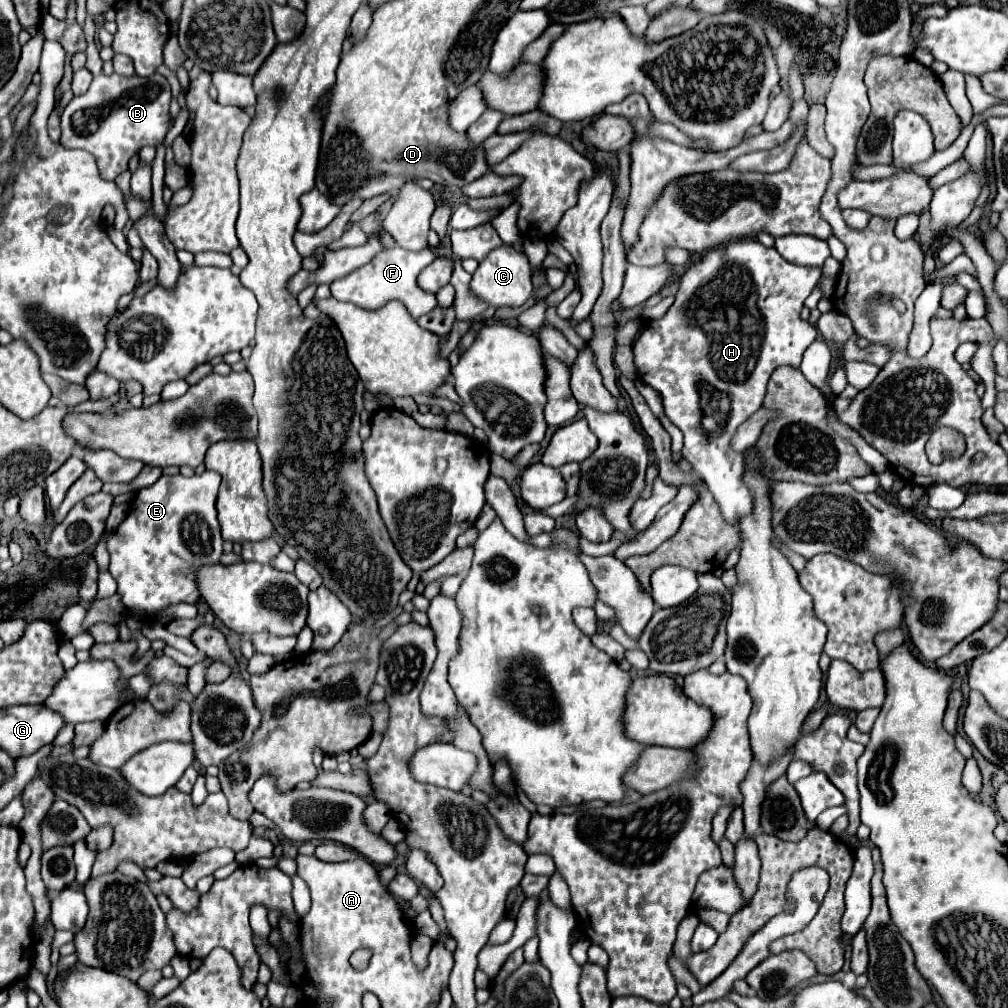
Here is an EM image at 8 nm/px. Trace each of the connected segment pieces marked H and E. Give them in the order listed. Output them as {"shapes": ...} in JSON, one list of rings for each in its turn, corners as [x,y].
{"shapes":[[[[738,239],[728,243],[728,247],[712,247],[712,251],[688,265],[680,277],[674,305],[664,317],[646,321],[632,347],[638,377],[662,395],[666,417],[684,433],[682,455],[714,495],[726,523],[736,529],[740,517],[752,513],[752,491],[742,479],[742,453],[732,451],[728,445],[736,427],[762,407],[772,371],[780,365],[798,369],[804,351],[816,339],[816,327],[800,319],[800,309],[818,285],[820,275],[818,267],[792,265],[774,247],[764,247],[758,239]]],[[[204,471],[200,475],[184,477],[184,475],[162,475],[154,485],[136,491],[136,497],[130,503],[128,517],[120,523],[114,534],[108,535],[106,547],[110,553],[110,575],[118,583],[118,593],[122,595],[122,603],[126,607],[140,609],[147,617],[156,617],[160,609],[170,603],[196,603],[198,589],[196,581],[172,581],[176,573],[192,573],[202,565],[218,563],[222,555],[222,535],[216,519],[216,495],[218,495],[220,475],[214,471]]]]}

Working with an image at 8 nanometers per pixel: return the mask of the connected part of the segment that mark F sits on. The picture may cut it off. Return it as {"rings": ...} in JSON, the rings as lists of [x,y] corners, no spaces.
{"rings":[[[402,247],[384,249],[364,267],[358,267],[350,275],[346,275],[344,279],[334,281],[330,285],[330,289],[338,301],[350,302],[360,307],[370,307],[370,309],[384,305],[388,299],[398,299],[406,305],[408,313],[414,319],[418,319],[436,307],[436,295],[432,295],[430,291],[424,291],[416,283],[418,273],[432,261],[434,261],[434,251],[430,247],[426,247],[424,251],[414,251],[414,253],[404,251]]]}

